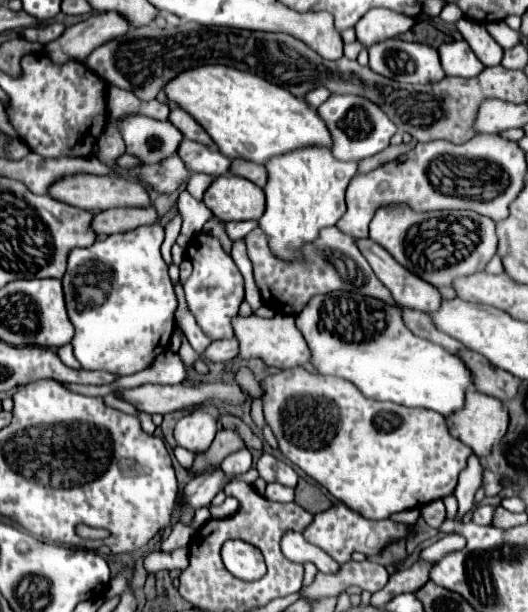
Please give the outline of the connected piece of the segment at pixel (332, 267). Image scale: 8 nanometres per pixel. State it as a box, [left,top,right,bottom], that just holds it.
[246,228,390,316]

